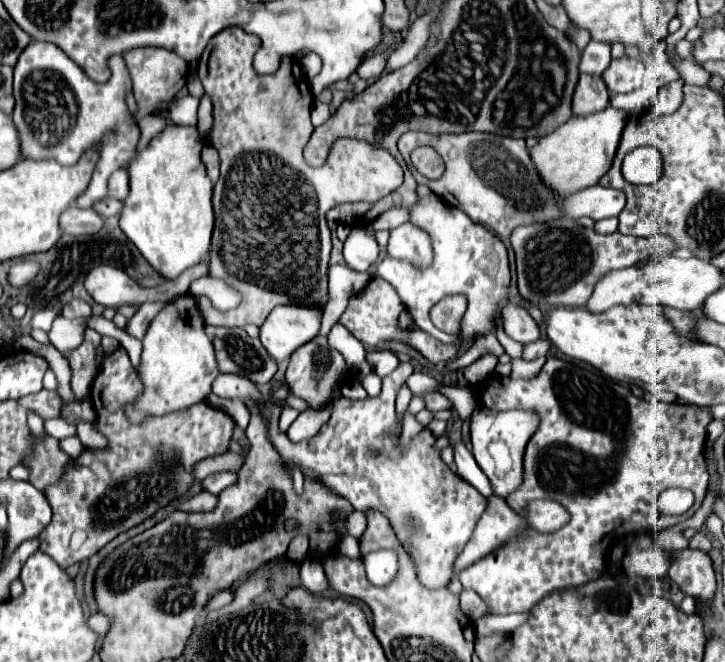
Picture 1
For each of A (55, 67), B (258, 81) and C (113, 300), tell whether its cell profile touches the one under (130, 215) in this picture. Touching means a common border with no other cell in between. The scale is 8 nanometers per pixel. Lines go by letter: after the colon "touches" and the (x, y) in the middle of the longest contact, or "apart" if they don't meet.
A: touches (131, 159)
B: touches (214, 219)
C: touches (185, 270)

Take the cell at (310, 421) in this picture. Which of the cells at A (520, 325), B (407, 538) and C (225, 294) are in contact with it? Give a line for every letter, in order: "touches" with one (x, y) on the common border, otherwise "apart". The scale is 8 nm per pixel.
A: apart
B: touches (315, 434)
C: apart

